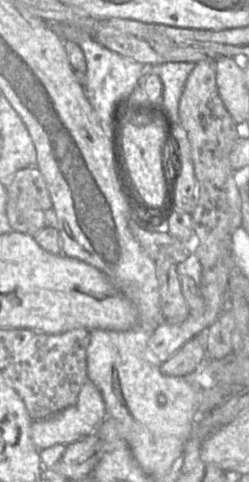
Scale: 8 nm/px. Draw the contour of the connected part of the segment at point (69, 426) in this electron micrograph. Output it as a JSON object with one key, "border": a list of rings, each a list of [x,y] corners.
{"border":[[[87,378],[74,405],[49,418],[32,422],[32,441],[39,451],[56,444],[71,444],[91,434],[106,417],[105,402],[102,394],[96,385]]]}

